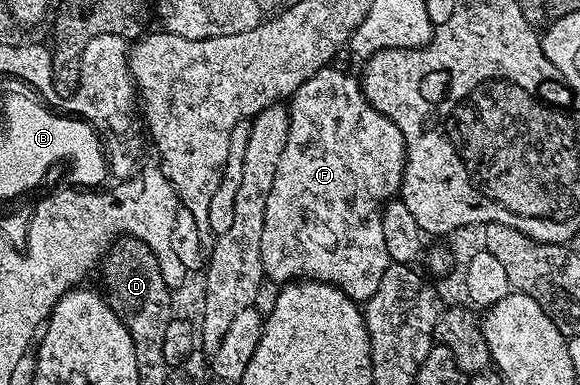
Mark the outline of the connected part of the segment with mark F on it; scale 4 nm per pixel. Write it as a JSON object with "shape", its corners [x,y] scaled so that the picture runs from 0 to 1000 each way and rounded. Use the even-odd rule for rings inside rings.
{"shape":[[[566,177],[550,182],[526,218],[519,218],[498,255],[498,294],[502,319],[491,384],[484,392],[484,416],[478,416],[478,457],[471,457],[471,488],[464,488],[464,519],[457,519],[457,592],[450,592],[450,686],[455,714],[479,738],[493,738],[510,727],[529,725],[538,732],[567,732],[583,753],[591,753],[612,784],[629,790],[657,748],[657,717],[664,717],[664,696],[676,683],[671,655],[664,655],[664,610],[657,603],[657,530],[679,517],[688,499],[688,481],[695,473],[698,436],[698,369],[691,353],[691,332],[671,312],[657,291],[633,265],[617,200],[597,192],[591,182]]]}

